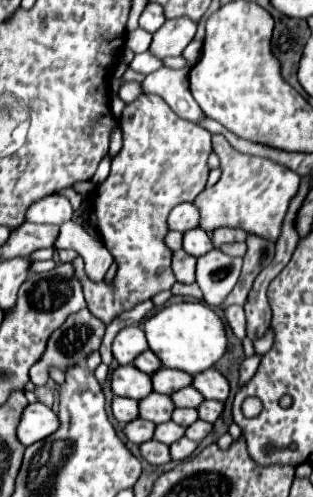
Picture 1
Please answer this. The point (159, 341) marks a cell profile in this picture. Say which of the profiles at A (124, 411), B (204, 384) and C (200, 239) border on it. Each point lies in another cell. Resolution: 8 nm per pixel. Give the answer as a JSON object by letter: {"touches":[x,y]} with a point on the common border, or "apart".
{"A":"apart","B":{"touches":[203,371]},"C":"apart"}

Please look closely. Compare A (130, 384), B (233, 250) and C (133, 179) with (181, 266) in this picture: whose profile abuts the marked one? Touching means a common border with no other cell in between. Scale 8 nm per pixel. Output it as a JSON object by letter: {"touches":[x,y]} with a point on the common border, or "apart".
{"A":"apart","B":"apart","C":{"touches":[172,268]}}

